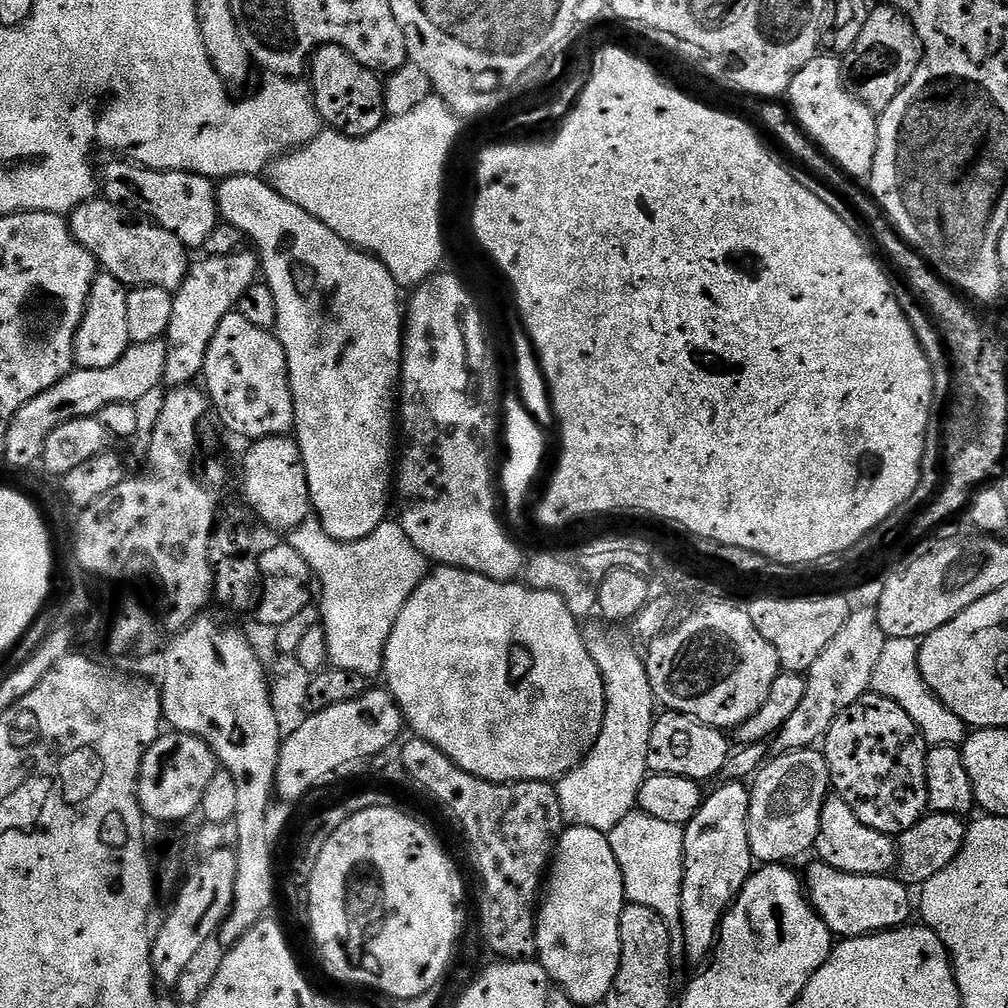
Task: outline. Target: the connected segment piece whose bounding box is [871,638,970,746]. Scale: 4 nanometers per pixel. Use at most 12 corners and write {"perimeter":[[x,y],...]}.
{"perimeter":[[885,639],[871,691],[898,702],[929,745],[969,729],[928,688],[920,644]]}

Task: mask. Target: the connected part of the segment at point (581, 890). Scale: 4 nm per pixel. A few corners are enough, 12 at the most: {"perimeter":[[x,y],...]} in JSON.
{"perimeter":[[568,826],[536,922],[538,962],[577,1006],[620,969],[622,870]]}

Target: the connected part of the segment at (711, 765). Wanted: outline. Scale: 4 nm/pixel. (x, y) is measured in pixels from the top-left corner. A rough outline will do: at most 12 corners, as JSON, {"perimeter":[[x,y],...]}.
{"perimeter":[[690,714],[655,717],[648,767],[716,780],[730,755],[723,731]]}

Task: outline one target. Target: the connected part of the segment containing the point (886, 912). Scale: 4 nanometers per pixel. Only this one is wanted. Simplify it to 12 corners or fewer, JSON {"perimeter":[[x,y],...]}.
{"perimeter":[[823,862],[803,873],[833,937],[903,928],[914,916],[895,875]]}

